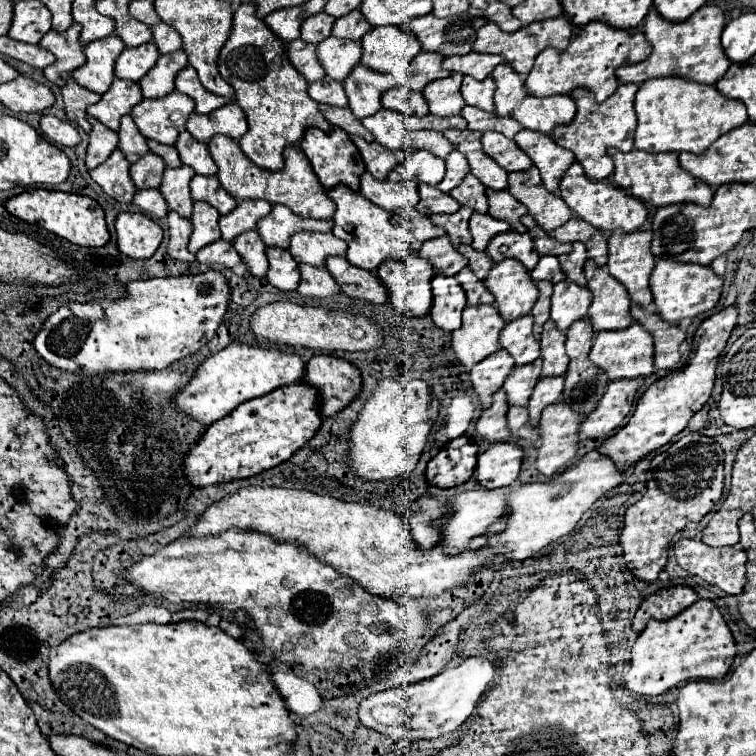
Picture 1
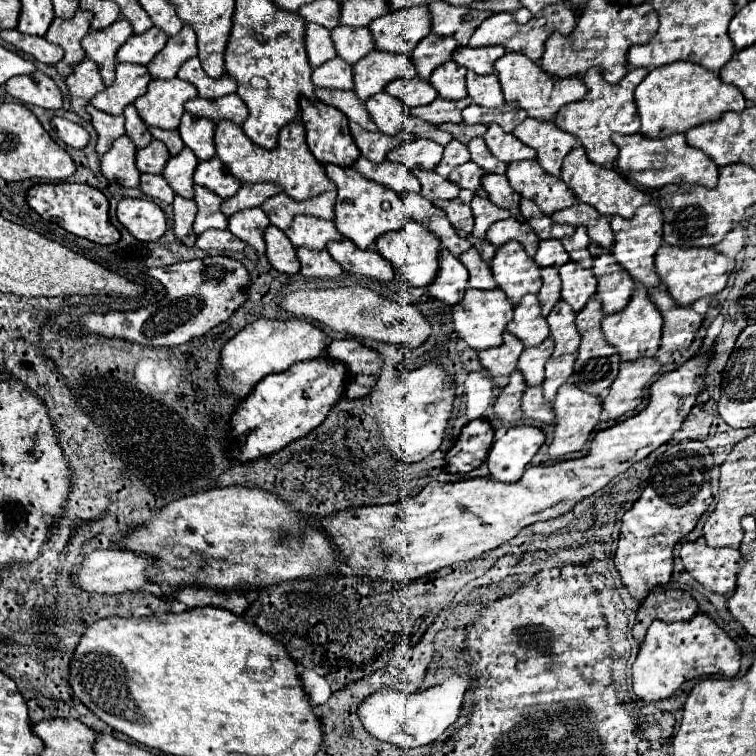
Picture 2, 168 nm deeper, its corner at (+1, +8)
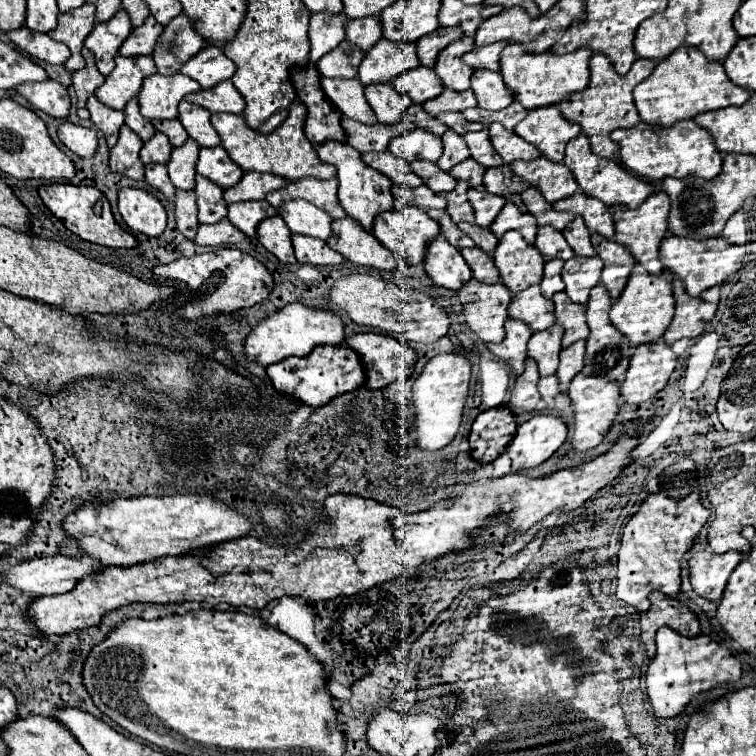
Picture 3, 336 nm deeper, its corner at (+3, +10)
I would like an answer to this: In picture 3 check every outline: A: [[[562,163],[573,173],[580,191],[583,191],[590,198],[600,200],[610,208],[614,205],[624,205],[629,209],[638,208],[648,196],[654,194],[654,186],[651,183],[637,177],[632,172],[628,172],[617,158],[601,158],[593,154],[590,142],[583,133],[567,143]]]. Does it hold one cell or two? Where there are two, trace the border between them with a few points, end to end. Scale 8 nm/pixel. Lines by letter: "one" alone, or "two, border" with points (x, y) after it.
A: one

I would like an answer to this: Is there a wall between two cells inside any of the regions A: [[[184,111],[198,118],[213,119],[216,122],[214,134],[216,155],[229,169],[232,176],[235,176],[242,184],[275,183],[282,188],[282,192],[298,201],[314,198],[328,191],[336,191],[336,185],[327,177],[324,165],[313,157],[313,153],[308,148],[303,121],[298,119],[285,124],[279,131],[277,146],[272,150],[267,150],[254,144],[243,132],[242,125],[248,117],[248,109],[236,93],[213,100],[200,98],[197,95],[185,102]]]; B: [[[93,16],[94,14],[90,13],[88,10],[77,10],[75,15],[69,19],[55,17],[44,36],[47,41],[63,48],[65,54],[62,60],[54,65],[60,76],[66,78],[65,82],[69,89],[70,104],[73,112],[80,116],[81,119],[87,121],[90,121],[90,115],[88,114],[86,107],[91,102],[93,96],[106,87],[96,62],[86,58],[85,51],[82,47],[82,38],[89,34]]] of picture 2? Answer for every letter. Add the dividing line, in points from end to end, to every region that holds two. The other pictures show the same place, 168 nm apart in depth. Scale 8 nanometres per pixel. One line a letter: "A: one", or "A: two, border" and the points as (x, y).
A: two, border (216, 122), (220, 119), (228, 119), (241, 125)
B: two, border (86, 59), (75, 65), (66, 79)

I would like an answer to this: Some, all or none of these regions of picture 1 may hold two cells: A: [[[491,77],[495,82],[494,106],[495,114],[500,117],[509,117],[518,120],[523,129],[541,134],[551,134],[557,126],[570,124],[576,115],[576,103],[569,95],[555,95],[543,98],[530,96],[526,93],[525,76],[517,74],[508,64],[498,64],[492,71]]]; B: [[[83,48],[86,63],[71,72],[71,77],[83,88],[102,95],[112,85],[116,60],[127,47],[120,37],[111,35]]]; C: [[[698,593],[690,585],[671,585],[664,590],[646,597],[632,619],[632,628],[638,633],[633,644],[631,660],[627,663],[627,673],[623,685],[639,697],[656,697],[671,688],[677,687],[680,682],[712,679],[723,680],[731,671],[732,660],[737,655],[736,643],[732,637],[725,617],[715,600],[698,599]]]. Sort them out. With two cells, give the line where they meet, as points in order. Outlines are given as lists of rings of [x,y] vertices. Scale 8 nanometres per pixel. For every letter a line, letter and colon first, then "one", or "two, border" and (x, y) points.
A: one
B: one
C: two, border (698, 600), (668, 619), (659, 620), (652, 618), (638, 633)

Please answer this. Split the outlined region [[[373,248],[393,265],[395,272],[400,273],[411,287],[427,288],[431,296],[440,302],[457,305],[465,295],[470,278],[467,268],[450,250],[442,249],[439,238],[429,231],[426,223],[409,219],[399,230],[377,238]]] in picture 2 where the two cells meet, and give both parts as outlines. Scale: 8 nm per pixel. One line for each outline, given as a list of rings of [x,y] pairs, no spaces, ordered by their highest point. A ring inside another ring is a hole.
[[[409,219],[399,230],[383,234],[377,238],[373,248],[393,265],[395,272],[400,273],[403,280],[411,287],[425,289],[435,279],[438,271],[439,252],[442,247],[439,238],[429,231],[426,223]]]
[[[441,249],[437,274],[427,289],[440,302],[450,306],[457,305],[465,295],[469,278],[469,272],[459,257],[453,256],[450,250]]]

